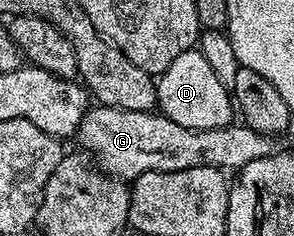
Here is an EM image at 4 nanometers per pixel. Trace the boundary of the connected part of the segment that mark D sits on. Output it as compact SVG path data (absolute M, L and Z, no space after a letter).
M198 49L178 53L174 61L155 80L156 102L159 114L166 116L174 125L186 125L186 129L218 129L229 126L234 119L234 100L229 88L218 81L218 73L210 69L206 57Z

